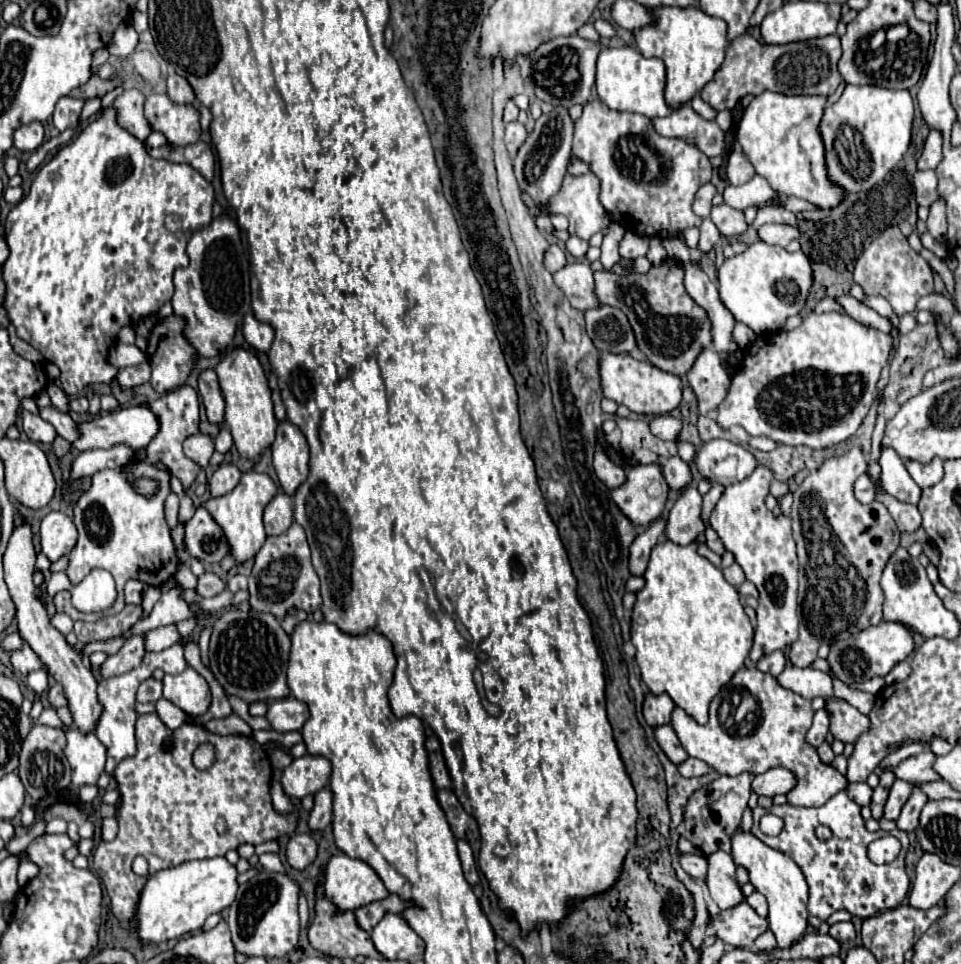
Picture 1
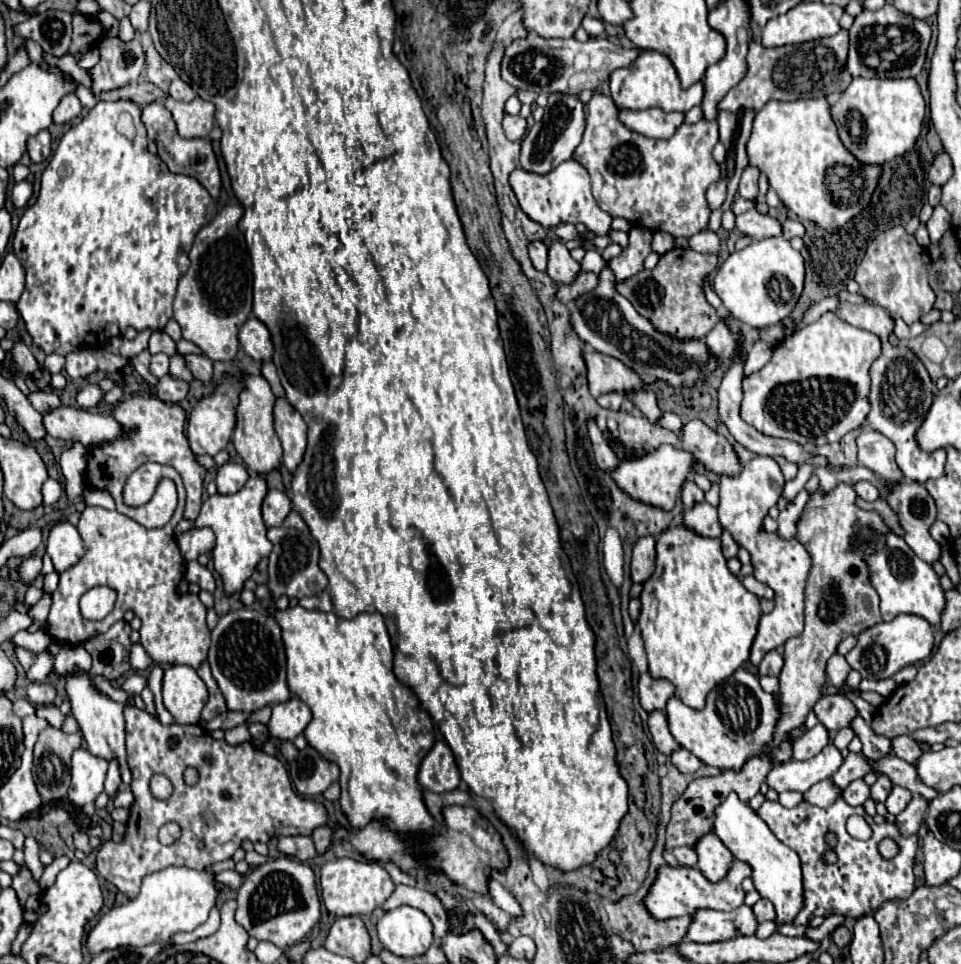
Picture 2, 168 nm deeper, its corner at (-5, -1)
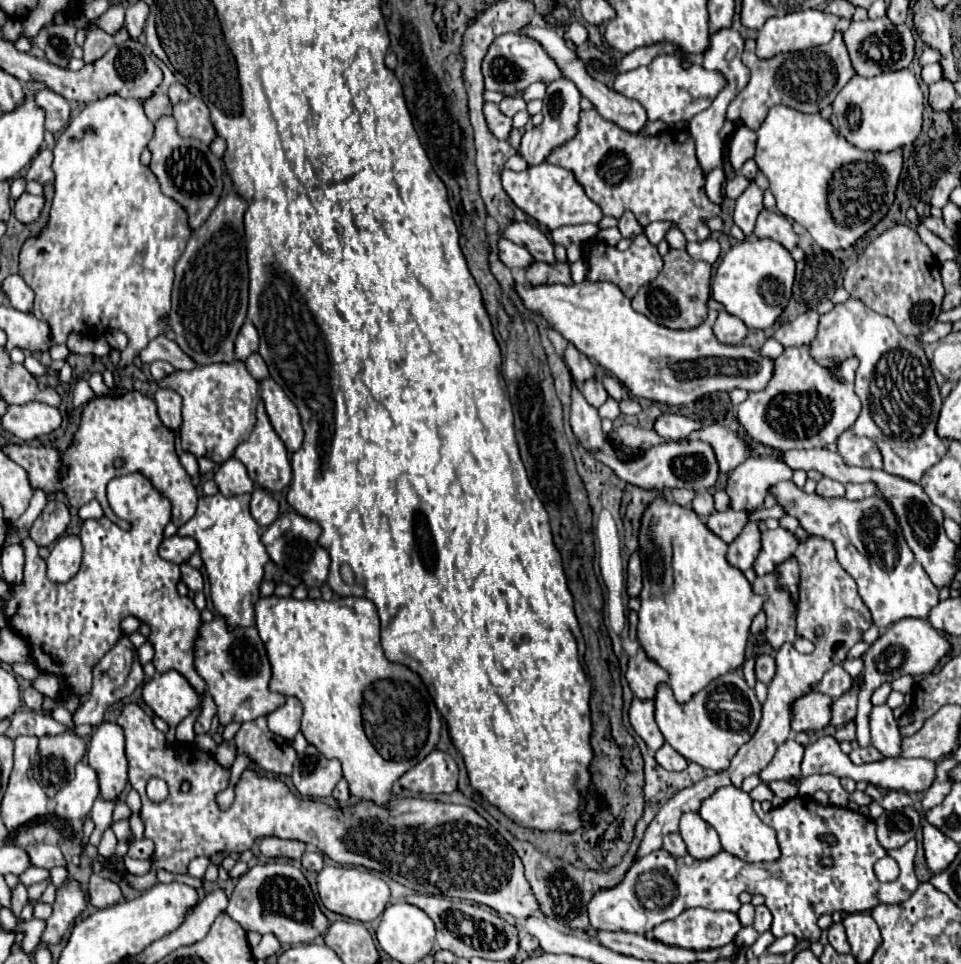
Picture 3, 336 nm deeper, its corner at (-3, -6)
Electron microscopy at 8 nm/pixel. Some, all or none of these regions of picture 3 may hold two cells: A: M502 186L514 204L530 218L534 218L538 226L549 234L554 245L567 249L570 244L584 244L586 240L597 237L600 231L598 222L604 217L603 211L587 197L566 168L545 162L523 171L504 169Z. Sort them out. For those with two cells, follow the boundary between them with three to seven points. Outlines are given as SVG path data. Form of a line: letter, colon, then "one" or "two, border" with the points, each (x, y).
A: two, border (597, 225), (588, 222), (560, 225), (548, 233)

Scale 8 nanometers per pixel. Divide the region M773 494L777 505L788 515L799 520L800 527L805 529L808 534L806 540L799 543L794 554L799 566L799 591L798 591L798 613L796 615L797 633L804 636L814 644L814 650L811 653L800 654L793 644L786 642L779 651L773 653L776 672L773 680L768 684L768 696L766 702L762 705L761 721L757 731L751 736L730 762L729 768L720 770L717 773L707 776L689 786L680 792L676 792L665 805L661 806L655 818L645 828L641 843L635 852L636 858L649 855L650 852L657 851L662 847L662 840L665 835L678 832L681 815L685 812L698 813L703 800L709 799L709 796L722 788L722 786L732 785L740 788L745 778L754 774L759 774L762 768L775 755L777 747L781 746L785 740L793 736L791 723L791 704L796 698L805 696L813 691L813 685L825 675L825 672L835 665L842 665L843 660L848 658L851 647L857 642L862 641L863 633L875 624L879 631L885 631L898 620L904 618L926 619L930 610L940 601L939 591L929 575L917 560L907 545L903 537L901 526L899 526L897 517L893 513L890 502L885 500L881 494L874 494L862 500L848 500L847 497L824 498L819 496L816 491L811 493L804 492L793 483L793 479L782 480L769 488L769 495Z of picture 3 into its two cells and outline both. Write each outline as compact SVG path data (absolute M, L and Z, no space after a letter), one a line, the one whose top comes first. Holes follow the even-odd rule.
M793 479L777 482L769 488L770 494L775 496L777 505L782 506L785 513L799 520L808 536L818 536L833 543L837 561L855 580L859 595L879 631L885 631L904 618L926 619L940 601L940 590L917 563L890 502L881 494L855 501L847 497L824 498L816 491L812 494L804 492L793 483Z
M808 536L799 543L794 557L799 566L797 633L813 642L813 652L800 654L793 644L786 642L779 651L773 653L776 672L773 680L768 684L768 696L762 705L761 721L757 731L739 748L729 768L676 792L665 805L661 806L655 818L645 828L641 843L635 852L636 858L659 850L665 835L678 832L681 815L685 812L698 813L703 800L709 799L717 789L729 785L740 788L745 778L758 775L761 769L769 764L777 747L793 736L790 726L793 701L812 692L813 685L817 684L831 667L842 665L843 660L848 658L850 648L862 641L863 633L872 626L871 612L859 595L855 580L837 561L835 547L831 541L818 536Z

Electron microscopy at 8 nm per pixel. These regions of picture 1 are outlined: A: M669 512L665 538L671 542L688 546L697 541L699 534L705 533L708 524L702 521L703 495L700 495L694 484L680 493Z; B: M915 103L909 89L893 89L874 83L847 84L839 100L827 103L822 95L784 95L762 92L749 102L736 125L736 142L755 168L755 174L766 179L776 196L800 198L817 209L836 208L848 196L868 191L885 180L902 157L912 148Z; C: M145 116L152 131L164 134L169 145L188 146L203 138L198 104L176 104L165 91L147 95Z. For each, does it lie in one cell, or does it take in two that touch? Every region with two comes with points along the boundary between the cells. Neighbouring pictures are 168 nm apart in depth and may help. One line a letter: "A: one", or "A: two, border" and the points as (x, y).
A: one
B: two, border (828, 104), (823, 110), (818, 126), (824, 146), (825, 167), (829, 177), (848, 195)
C: one

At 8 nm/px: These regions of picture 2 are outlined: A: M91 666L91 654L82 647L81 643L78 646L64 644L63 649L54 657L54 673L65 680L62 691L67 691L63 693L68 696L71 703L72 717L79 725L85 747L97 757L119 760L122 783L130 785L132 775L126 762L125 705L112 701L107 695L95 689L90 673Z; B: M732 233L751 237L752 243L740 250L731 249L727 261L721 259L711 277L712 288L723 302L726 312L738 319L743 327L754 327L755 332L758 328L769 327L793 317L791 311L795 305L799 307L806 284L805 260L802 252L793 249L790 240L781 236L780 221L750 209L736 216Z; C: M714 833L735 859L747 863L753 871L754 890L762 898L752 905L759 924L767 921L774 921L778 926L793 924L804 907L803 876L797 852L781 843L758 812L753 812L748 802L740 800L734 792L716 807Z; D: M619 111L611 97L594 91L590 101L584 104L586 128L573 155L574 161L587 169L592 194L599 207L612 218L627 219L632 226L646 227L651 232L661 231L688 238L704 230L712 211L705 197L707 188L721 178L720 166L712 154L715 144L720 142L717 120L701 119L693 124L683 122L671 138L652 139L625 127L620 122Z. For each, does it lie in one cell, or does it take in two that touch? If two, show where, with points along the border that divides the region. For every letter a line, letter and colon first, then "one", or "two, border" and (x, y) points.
A: two, border (89, 670), (68, 671), (64, 677)
B: two, border (780, 236), (774, 235), (752, 240)
C: two, border (762, 899), (766, 898), (772, 905), (775, 912), (774, 920)
D: one

